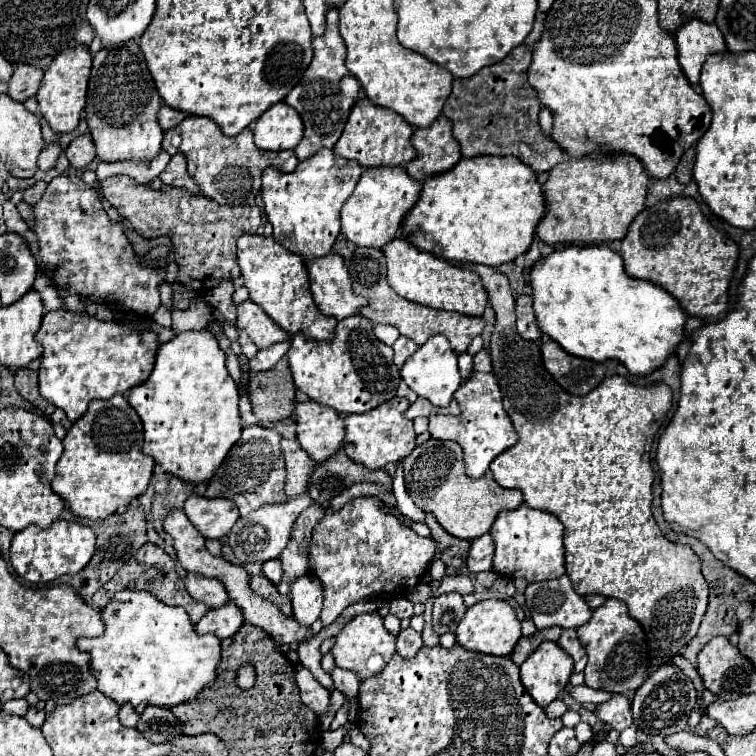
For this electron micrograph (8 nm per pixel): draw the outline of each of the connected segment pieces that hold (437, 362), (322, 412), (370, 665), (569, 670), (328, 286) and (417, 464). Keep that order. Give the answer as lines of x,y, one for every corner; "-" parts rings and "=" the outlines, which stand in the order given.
441,334
431,336
423,346
419,346
419,350
409,356
409,360
403,364
401,368
401,378
405,380
405,384
421,398
427,398
433,406
449,406
455,390
461,384
461,376
459,376
459,368
457,368
457,354
453,352
449,340
=
313,400
299,402
295,408
295,424
301,448
315,462
323,462
343,448
343,418
333,408
=
377,612
359,614
351,622
347,622
343,630
335,636
335,646
331,654
339,668
353,670
359,676
359,680
365,680
381,672
381,668
385,668
385,664
391,660
391,656
395,654
395,636
391,636
385,630
383,618
=
543,642
523,664
521,682
539,706
553,702
573,674
573,660
555,642
=
331,252
323,258
307,260
307,270
315,304
325,316
343,320
359,314
359,308
365,306
365,300
353,292
349,272
339,254
=
429,440
413,450
403,462
403,478
405,488
413,502
435,516
435,520
455,538
475,540
481,534
489,532
495,516
501,510
515,510
523,504
523,494
519,490
501,488
491,476
483,476
473,480
465,474
463,450
457,448
455,442

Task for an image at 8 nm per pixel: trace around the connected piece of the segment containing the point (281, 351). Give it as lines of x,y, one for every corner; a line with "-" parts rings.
277,342
277,344
273,344
273,346
269,346
269,348
263,348
263,350
259,350
257,352
257,356
253,356
251,360
249,360
249,368
253,370
253,372
263,372
263,370
271,370
285,354
287,354
287,350
289,350
289,342

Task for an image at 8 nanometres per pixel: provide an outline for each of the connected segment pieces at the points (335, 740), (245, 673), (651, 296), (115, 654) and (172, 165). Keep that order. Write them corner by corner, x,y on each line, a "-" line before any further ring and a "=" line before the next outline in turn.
339,728
339,730
327,730
323,732
323,748
333,752
345,738
345,728
=
245,662
237,670
237,686
241,690
249,690
249,688
253,688
253,684
255,684
255,668
253,668
253,664
=
567,246
539,260
531,270
533,308
541,330
563,346
565,352
593,362
617,360
633,376
649,376
661,368
685,340
687,314
681,304
653,282
635,280
623,268
623,258
607,246
=
121,590
101,610
101,620
105,622
105,632
97,638
79,638
77,648
91,658
91,672
97,678
97,690
117,704
131,704
137,708
139,702
145,702
171,708
175,704
193,700
197,692
201,692
207,684
213,684
221,656
219,638
213,634
197,634
183,608
167,606
149,592
=
175,154
169,160
167,168
159,174
159,178
161,178
163,184
169,184
169,186
187,188
189,192
197,192
199,190
197,184
195,184
195,180
187,172
187,160
185,160
185,156
181,156
181,154

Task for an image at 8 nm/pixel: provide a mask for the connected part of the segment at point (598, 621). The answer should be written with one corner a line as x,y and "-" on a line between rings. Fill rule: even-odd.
607,598
607,602
597,608
591,616
589,622
585,622
581,628
577,628
579,634
579,642
585,646
589,662
585,666
585,684
593,690
605,690
605,692
613,692
613,694
627,694
629,690
637,690
645,680
647,680
647,642
645,642
645,634
643,628
637,620
633,620
627,614
627,608
621,600
615,598

